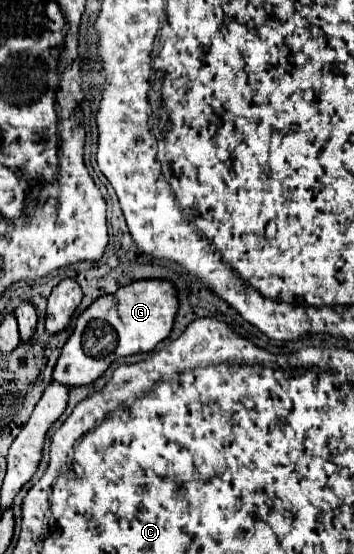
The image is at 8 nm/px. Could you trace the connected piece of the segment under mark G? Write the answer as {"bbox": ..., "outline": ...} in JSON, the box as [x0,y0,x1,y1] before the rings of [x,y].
{"bbox":[54,279,178,387],"outline":[[[142,279],[120,287],[112,295],[98,297],[84,313],[78,315],[76,329],[62,347],[62,355],[54,367],[54,381],[66,387],[82,387],[94,383],[118,357],[152,351],[164,341],[178,311],[178,289],[166,279]]]}

